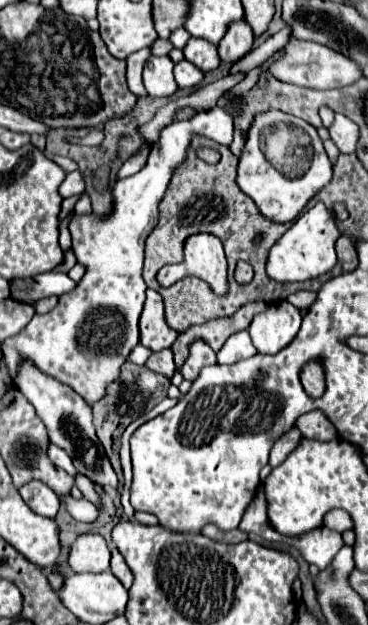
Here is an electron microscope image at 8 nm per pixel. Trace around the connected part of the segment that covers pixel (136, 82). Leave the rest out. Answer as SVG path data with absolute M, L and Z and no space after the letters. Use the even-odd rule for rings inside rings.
M141 49L137 53L131 53L125 61L127 61L127 85L135 95L147 95L143 81L141 81L141 65L145 65L145 61L149 59L149 49Z

